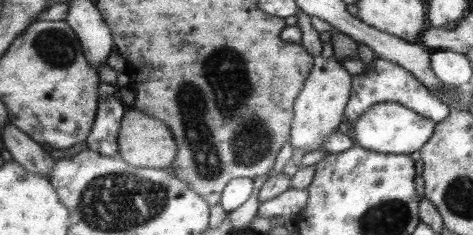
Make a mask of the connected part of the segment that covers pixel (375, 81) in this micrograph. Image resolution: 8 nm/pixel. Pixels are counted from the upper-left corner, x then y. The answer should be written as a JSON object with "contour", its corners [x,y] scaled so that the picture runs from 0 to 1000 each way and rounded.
{"contour":[[[799,247],[786,268],[774,277],[770,311],[748,319],[746,409],[732,443],[732,519],[748,532],[765,485],[789,460],[791,443],[812,434],[841,434],[844,443],[875,468],[875,481],[890,485],[892,498],[905,498],[909,515],[918,515],[920,532],[943,515],[951,481],[949,447],[943,434],[918,413],[907,379],[882,345],[871,311],[833,268],[822,251]]]}

